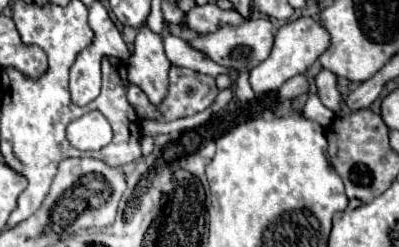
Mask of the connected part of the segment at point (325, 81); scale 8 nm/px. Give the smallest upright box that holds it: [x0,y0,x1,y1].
[313,69,343,111]

